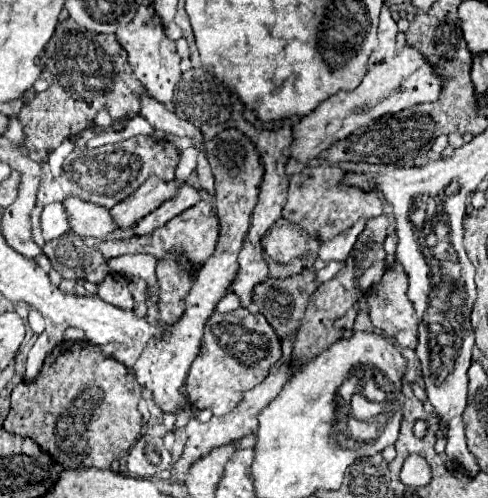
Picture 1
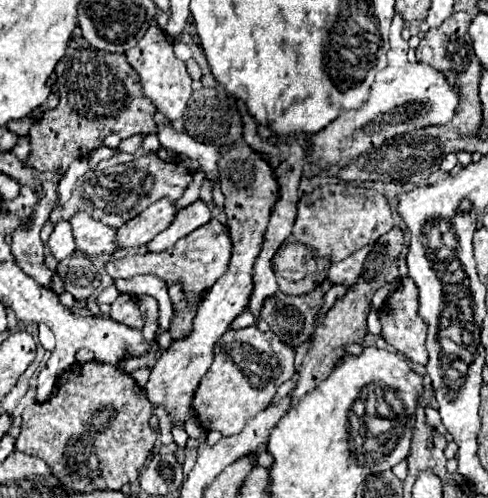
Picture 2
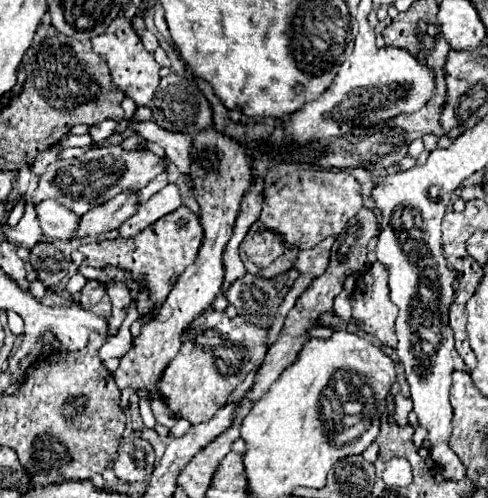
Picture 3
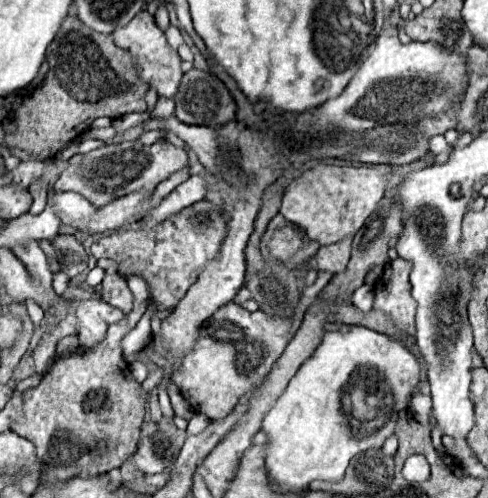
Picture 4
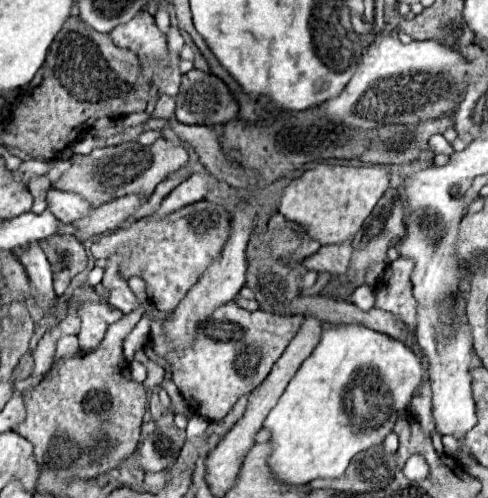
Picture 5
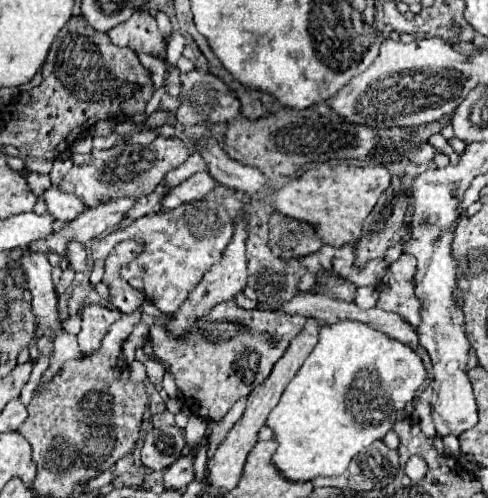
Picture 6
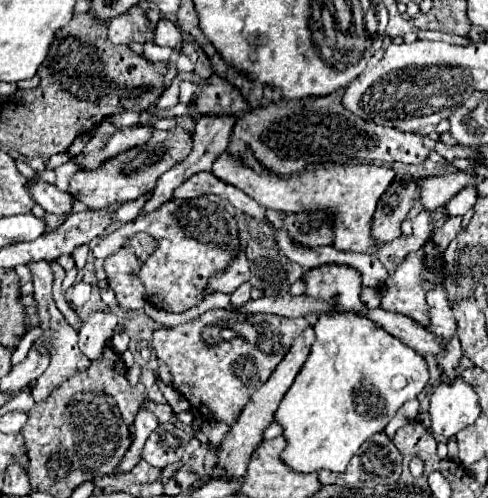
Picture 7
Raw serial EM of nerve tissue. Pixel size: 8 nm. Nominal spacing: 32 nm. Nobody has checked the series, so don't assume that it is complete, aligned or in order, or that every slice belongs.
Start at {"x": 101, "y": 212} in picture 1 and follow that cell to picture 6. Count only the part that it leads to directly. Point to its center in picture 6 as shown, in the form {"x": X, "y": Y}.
{"x": 63, "y": 206}

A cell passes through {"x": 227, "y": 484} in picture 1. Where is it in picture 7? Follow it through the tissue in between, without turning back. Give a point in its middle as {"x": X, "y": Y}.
{"x": 269, "y": 479}

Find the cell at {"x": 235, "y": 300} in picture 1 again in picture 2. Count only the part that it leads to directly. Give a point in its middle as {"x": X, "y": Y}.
{"x": 247, "y": 319}

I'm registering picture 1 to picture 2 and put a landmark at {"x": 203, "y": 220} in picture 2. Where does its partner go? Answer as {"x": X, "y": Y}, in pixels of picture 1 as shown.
{"x": 193, "y": 201}

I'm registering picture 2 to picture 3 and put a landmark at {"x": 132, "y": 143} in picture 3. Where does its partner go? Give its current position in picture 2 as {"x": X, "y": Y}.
{"x": 164, "y": 156}

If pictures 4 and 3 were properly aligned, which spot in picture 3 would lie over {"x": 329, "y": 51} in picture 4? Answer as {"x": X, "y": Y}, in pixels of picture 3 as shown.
{"x": 306, "y": 56}

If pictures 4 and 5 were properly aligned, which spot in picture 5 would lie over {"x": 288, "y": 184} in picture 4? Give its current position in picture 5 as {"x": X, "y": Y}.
{"x": 288, "y": 184}

